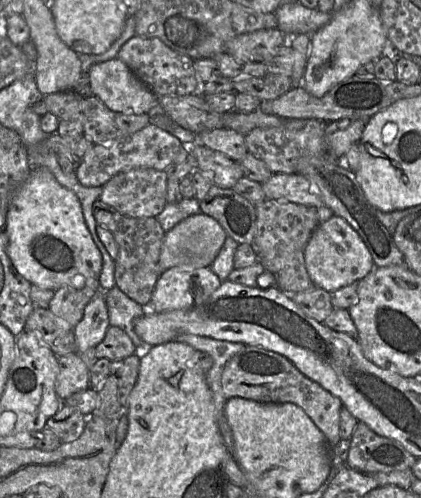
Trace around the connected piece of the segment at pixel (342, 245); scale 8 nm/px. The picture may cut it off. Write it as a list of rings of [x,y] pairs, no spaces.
[[[335,214],[316,227],[304,254],[306,270],[314,286],[328,292],[359,282],[375,267],[372,256],[360,235],[345,219]]]

